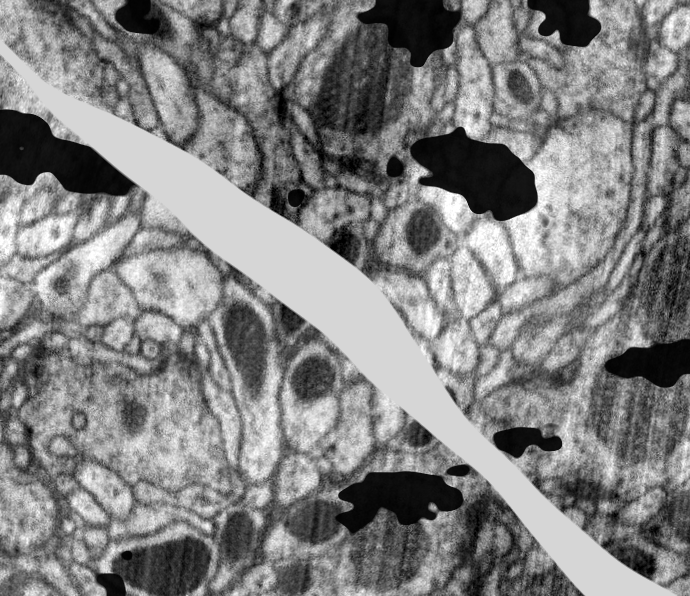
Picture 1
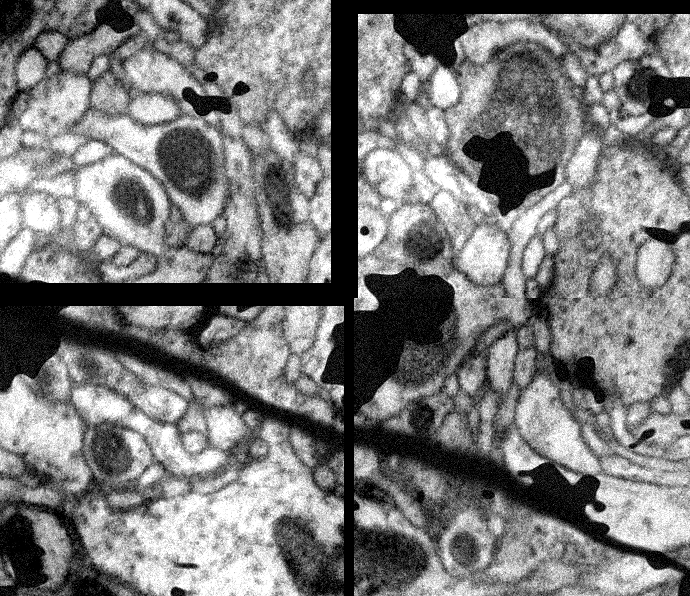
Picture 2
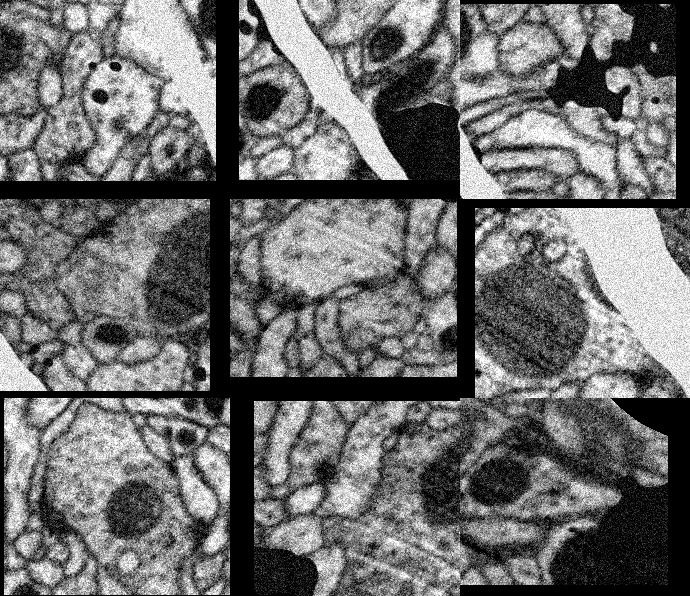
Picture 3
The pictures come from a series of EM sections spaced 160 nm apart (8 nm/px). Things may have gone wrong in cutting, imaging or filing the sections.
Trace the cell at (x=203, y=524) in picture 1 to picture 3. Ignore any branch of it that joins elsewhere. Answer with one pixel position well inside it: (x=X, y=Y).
(x=183, y=436)

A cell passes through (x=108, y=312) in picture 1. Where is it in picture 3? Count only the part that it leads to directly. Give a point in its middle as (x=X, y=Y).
(x=526, y=46)

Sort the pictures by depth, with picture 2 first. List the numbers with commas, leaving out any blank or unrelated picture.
2, 3, 1

